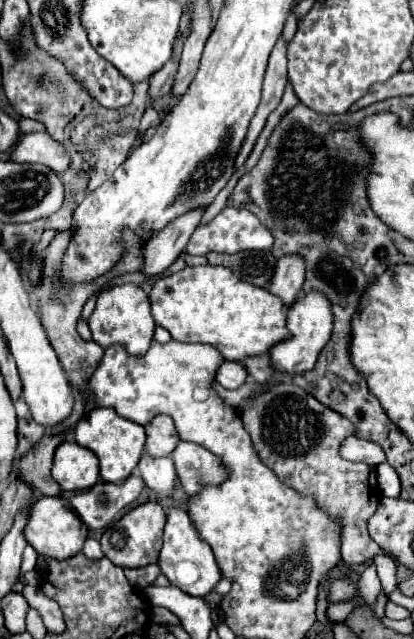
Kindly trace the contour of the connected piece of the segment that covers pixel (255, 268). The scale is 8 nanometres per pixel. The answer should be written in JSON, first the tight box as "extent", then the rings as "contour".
{"extent":[207,250,277,288],"contour":[[[247,250],[247,252],[237,252],[237,254],[207,254],[209,264],[213,266],[227,266],[231,268],[241,280],[261,286],[261,288],[269,288],[271,284],[271,276],[275,274],[275,264],[277,258],[271,252],[263,252],[263,250]]]}

